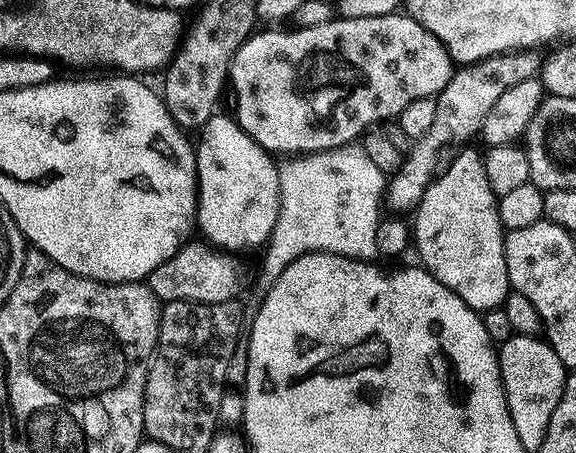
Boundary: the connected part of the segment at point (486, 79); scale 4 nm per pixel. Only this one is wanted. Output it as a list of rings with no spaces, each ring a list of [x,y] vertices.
[[[531,51],[519,54],[503,54],[501,56],[490,56],[478,64],[468,64],[459,67],[454,77],[444,86],[444,90],[438,93],[436,122],[432,122],[432,130],[424,134],[424,138],[413,141],[414,148],[405,153],[404,163],[398,172],[389,177],[386,200],[395,208],[395,213],[406,214],[417,209],[422,196],[430,181],[435,179],[439,171],[438,159],[442,156],[442,148],[450,148],[453,144],[466,146],[471,143],[473,136],[477,137],[482,131],[482,124],[488,118],[492,106],[500,102],[500,96],[506,90],[512,90],[516,82],[535,79],[540,72],[539,57],[534,57]]]

